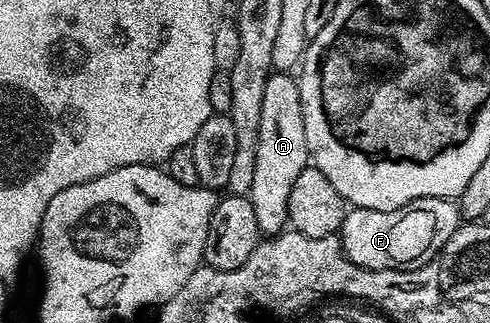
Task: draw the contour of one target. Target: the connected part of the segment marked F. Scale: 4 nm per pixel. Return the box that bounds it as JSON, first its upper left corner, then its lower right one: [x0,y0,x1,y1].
[339,196,458,270]

